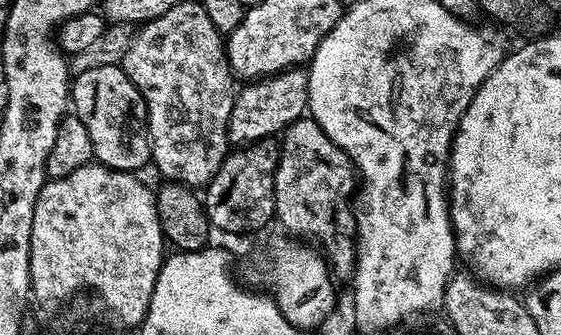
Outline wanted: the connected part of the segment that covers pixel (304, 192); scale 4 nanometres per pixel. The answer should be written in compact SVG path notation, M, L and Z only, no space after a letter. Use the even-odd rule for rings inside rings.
M304 116L295 119L286 127L279 138L281 155L275 172L273 185L273 208L276 221L281 221L281 226L289 234L294 234L297 239L306 243L315 244L326 262L334 279L352 279L353 268L357 265L357 215L355 213L355 191L359 182L355 177L353 162L330 140L327 132L319 128L312 117Z

